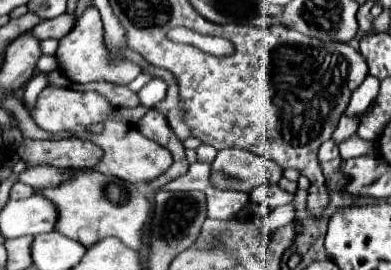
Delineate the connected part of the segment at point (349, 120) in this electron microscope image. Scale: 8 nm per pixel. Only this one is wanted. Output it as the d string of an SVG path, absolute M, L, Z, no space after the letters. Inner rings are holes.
M343 115L341 121L339 121L339 127L337 127L335 133L333 133L333 139L335 139L337 143L341 143L341 141L349 139L351 135L355 135L355 131L359 129L361 119L363 119L363 115Z

